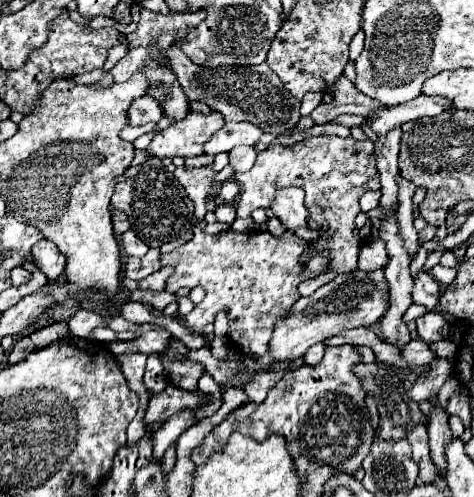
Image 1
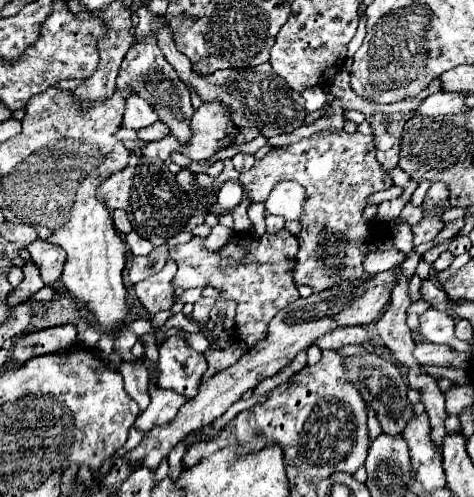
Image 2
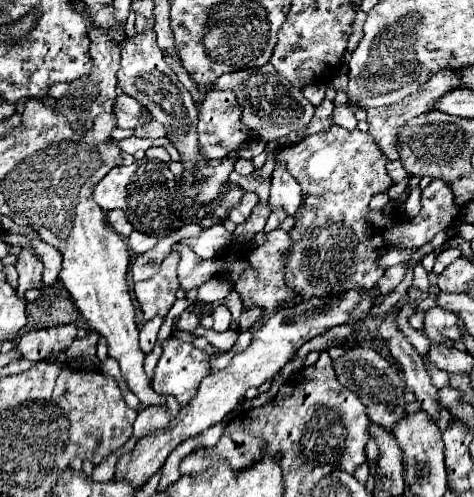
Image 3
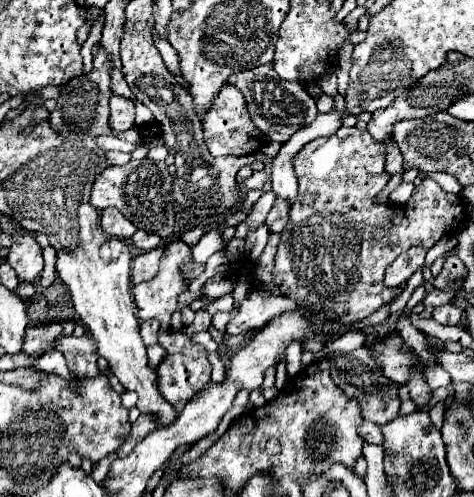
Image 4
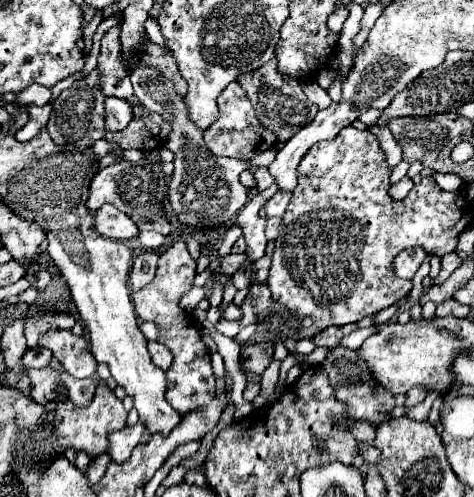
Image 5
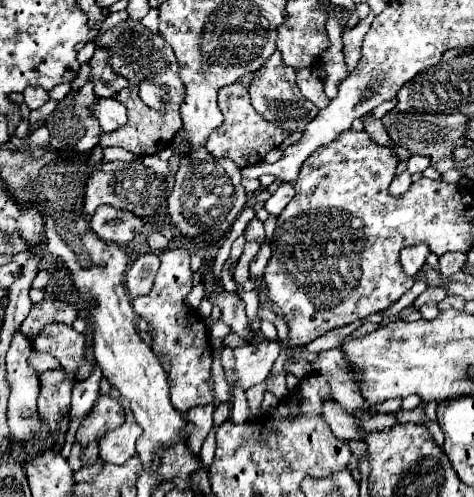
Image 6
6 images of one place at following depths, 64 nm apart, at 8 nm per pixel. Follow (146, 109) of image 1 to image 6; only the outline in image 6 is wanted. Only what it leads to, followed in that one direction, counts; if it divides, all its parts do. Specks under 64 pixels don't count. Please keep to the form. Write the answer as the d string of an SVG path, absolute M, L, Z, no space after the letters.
M100 98L100 104L96 104L96 120L100 120L102 132L112 132L126 124L126 108L112 98Z

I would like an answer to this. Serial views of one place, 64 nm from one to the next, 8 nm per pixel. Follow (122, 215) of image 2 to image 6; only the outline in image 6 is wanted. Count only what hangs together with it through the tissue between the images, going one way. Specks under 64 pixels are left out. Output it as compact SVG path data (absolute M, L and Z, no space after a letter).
M100 206L96 208L92 220L90 220L90 228L96 236L104 238L106 242L114 242L114 244L126 244L134 238L136 232L140 232L144 226L144 222L134 216L128 210L118 210L112 206Z

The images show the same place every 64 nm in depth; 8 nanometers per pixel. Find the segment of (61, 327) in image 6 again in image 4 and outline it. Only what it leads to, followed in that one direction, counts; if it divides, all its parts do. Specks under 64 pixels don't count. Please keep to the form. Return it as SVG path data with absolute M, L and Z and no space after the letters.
M84 334L82 338L76 336L62 336L54 342L54 348L66 356L68 368L76 378L92 378L98 376L96 360L96 342L90 334Z

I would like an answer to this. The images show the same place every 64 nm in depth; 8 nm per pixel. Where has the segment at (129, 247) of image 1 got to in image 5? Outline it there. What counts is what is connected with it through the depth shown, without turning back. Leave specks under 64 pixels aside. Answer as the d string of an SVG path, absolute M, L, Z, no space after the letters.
M140 232L138 234L138 240L146 246L146 248L152 248L152 250L158 250L162 248L162 244L166 242L166 238L158 232Z

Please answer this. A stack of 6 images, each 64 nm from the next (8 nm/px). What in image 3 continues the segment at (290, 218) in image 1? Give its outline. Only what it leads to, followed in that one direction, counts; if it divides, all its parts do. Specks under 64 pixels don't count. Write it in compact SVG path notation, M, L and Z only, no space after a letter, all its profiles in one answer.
M276 166L272 174L272 188L270 188L270 198L268 198L270 208L284 208L290 216L296 214L298 206L302 204L302 188L294 180L292 174L284 166Z

